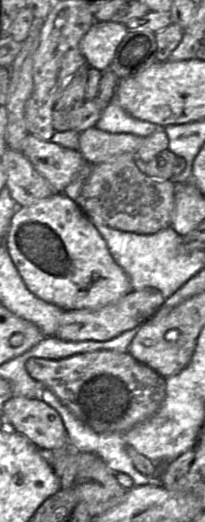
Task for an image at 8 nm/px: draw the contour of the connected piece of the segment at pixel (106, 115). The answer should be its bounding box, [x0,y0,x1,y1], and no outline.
[96,103,161,137]

